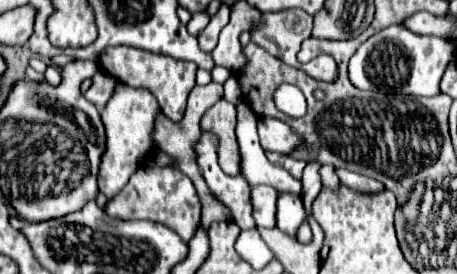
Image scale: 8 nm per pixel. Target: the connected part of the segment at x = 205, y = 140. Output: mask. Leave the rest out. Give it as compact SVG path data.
M203 132L201 141L197 143L197 159L201 173L209 185L209 189L231 209L235 223L241 229L255 229L255 221L251 217L251 203L249 203L249 185L243 177L229 177L217 165L217 136Z

